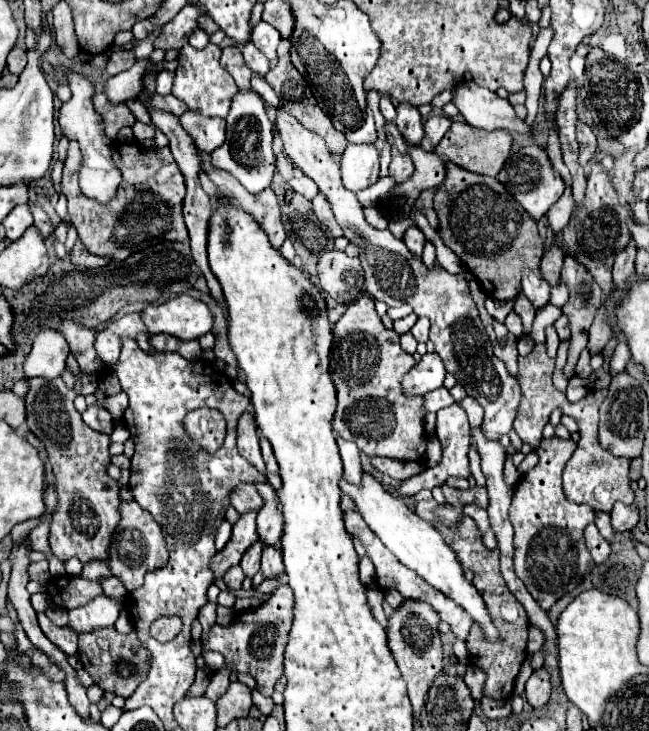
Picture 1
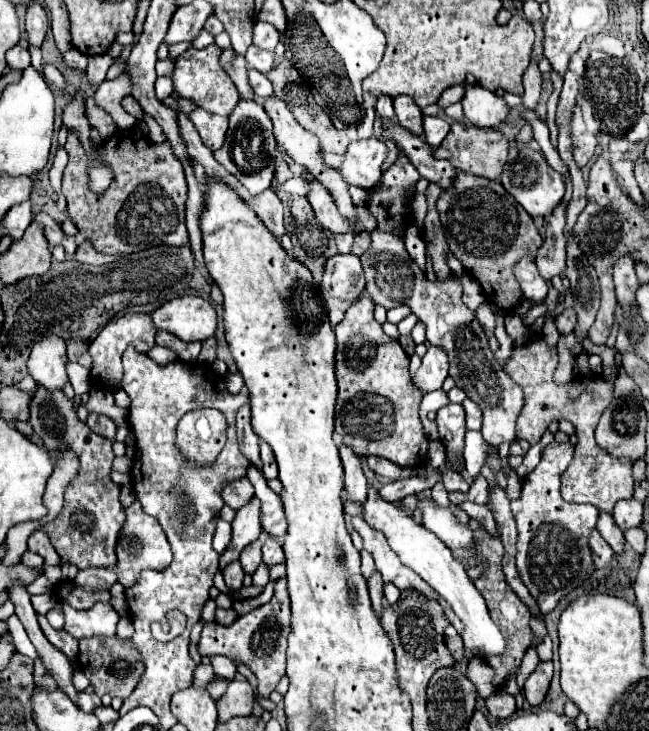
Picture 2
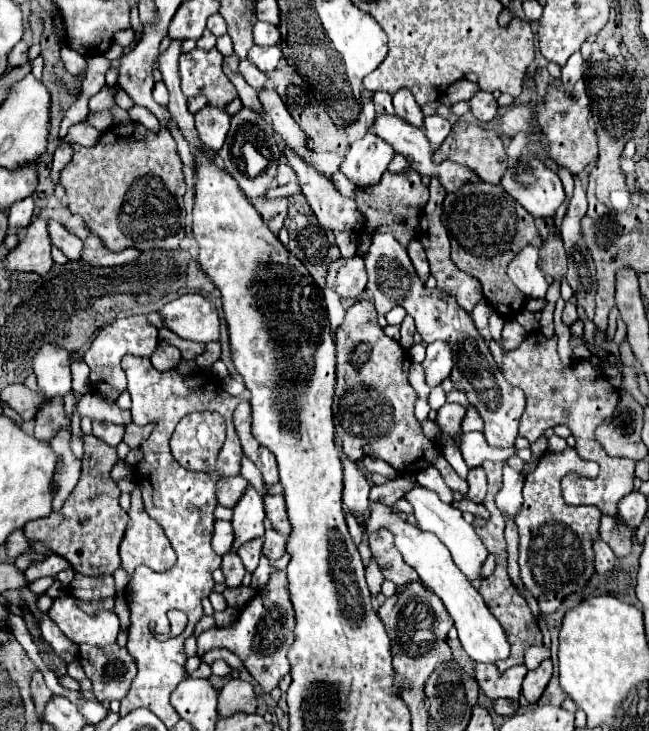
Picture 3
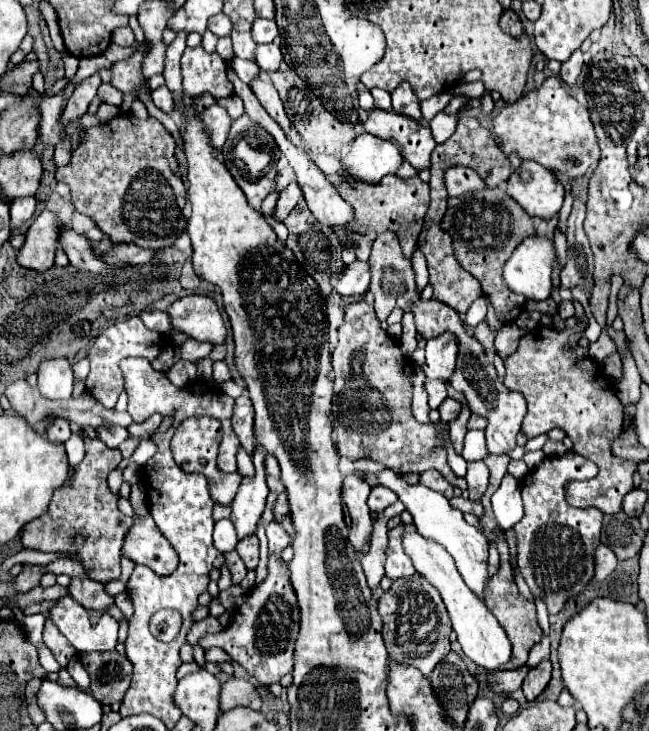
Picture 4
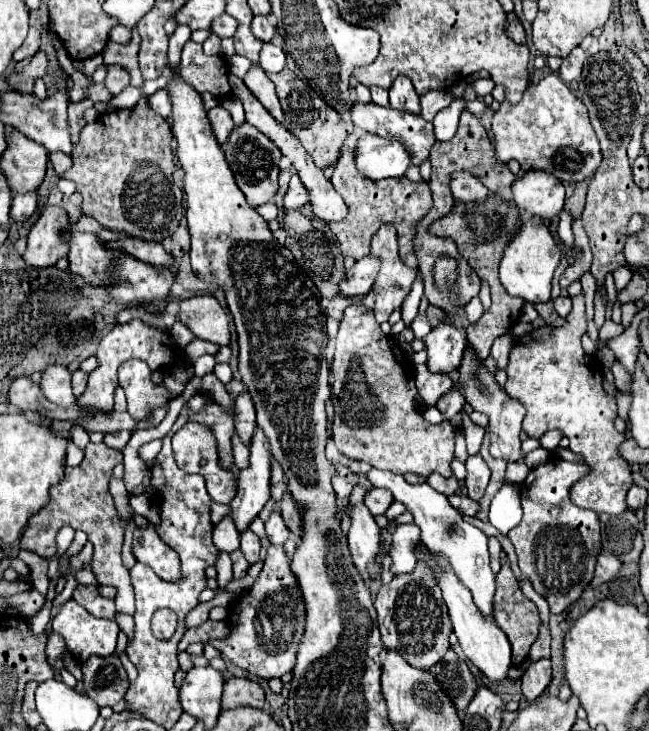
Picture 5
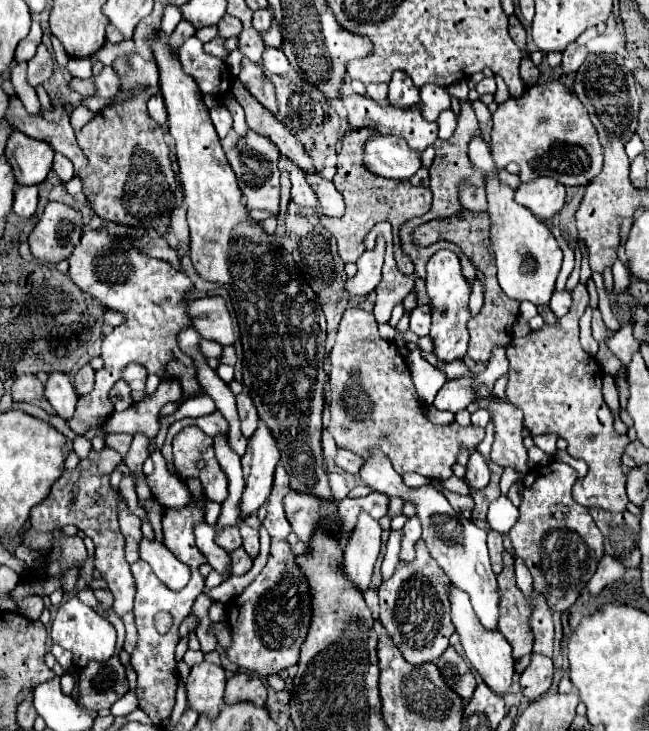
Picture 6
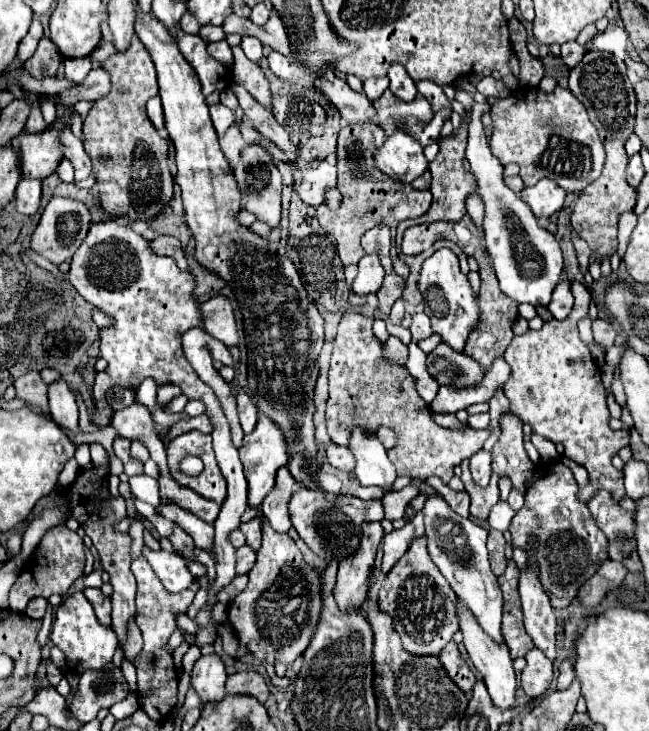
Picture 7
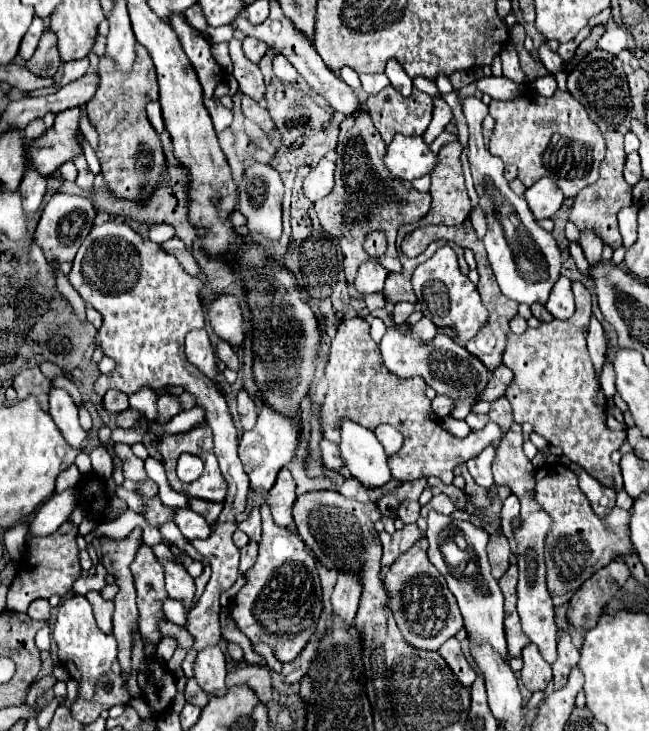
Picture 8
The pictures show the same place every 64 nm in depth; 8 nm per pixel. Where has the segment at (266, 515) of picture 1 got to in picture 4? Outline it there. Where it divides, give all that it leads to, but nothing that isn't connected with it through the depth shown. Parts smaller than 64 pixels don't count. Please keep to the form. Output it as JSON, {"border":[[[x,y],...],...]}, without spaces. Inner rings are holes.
{"border":[[[238,448],[238,472],[242,476],[252,476],[252,458],[244,448]],[[282,492],[276,500],[276,506],[274,506],[274,520],[278,524],[282,524],[282,528],[292,536],[294,534],[294,526],[292,526],[292,516],[290,516],[290,506],[288,506],[288,498],[286,494]]]}

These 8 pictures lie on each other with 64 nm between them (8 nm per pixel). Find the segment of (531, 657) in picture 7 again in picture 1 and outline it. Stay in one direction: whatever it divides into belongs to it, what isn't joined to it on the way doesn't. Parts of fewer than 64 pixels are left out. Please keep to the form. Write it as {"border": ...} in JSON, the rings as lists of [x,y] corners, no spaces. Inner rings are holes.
{"border":[[[540,668],[528,678],[526,698],[528,698],[530,706],[534,706],[534,708],[540,708],[548,702],[548,698],[550,698],[550,672],[548,672],[548,668]]]}

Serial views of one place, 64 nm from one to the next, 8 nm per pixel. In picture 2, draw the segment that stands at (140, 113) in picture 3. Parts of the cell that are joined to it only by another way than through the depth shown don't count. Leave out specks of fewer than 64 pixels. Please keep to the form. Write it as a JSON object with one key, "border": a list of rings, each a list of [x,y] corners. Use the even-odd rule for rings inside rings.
{"border":[[[144,113],[141,121],[149,128],[148,138],[151,142],[161,144],[167,139],[160,125],[151,116]]]}

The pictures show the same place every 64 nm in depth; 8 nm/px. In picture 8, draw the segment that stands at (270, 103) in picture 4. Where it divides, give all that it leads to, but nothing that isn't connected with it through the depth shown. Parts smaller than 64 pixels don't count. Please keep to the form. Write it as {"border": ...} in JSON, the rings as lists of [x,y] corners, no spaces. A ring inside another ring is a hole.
{"border":[[[232,38],[230,42],[230,58],[234,62],[234,78],[240,84],[240,90],[250,96],[252,100],[262,100],[264,98],[264,80],[262,80],[262,72],[260,68],[250,62],[244,52],[242,52],[242,42]]]}

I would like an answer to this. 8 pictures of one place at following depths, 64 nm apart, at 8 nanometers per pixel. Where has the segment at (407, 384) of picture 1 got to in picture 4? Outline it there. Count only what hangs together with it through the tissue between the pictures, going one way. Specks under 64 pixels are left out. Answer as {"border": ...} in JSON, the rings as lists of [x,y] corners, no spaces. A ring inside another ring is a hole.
{"border":[[[442,332],[436,338],[426,340],[424,374],[432,380],[450,380],[458,358],[458,338],[452,332]]]}

